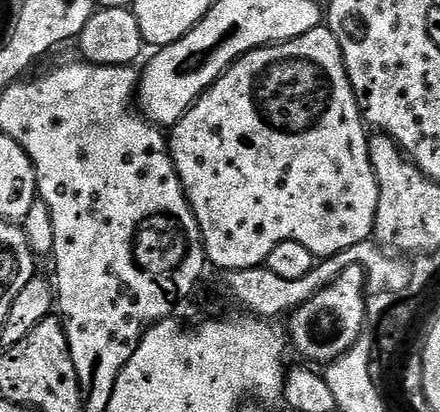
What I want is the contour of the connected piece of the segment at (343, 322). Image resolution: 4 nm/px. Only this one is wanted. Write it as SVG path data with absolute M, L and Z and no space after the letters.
M350 267L336 280L318 291L306 303L302 303L290 314L289 325L291 344L308 361L317 361L321 367L337 361L352 345L361 340L364 329L364 297L366 282L364 273L358 267Z

